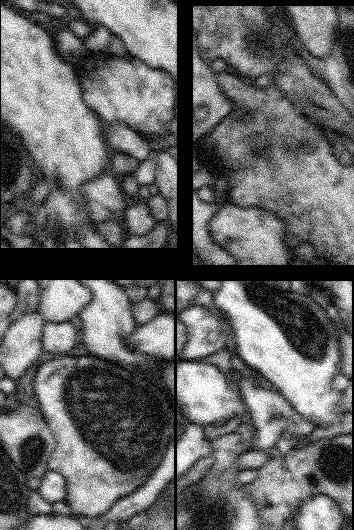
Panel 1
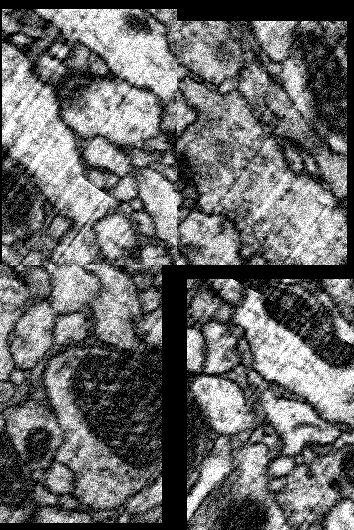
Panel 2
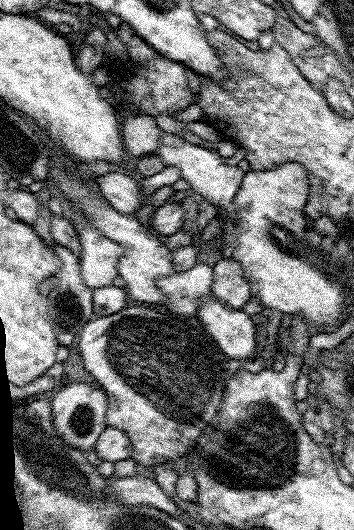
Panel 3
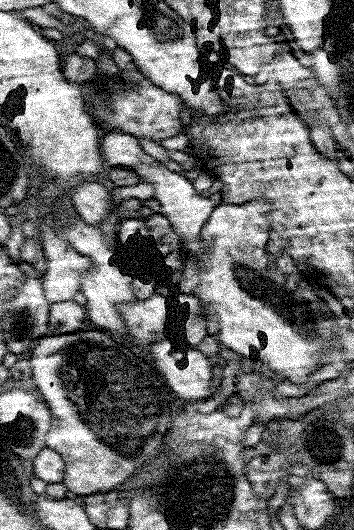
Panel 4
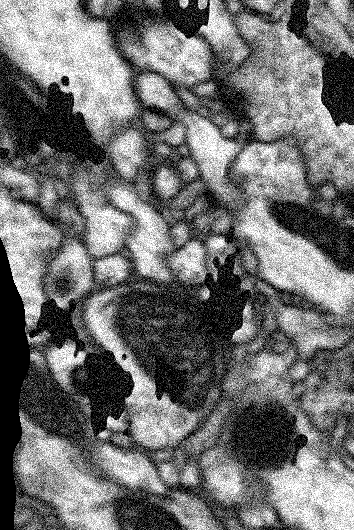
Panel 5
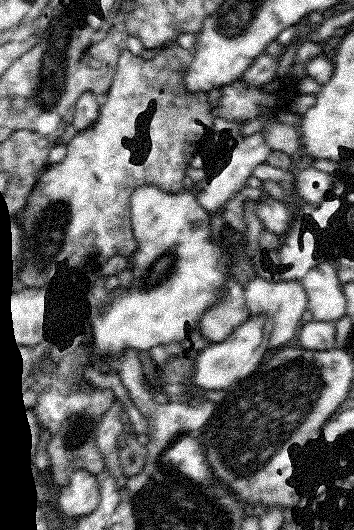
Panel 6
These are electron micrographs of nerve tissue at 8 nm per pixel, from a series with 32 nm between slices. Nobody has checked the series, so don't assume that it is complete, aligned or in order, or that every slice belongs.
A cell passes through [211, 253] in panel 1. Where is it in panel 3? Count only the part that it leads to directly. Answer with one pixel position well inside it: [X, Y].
[206, 172]

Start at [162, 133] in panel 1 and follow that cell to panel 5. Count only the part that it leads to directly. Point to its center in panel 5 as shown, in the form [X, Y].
[172, 50]

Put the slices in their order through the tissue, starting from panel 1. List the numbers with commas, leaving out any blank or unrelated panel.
1, 2, 5, 4, 3, 6

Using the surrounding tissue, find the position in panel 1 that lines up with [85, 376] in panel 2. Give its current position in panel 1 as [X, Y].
[73, 385]

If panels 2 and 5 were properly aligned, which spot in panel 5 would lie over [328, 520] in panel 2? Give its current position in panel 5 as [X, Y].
[351, 423]

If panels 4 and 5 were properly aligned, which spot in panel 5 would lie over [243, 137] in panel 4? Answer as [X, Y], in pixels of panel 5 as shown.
[266, 76]

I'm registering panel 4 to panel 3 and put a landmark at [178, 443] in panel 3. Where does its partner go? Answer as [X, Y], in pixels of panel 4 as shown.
[114, 473]

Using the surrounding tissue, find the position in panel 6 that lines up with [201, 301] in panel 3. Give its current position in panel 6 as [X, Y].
[258, 324]

